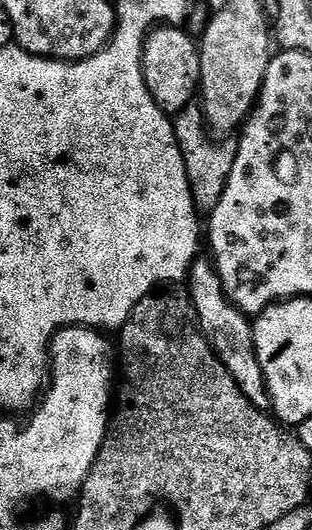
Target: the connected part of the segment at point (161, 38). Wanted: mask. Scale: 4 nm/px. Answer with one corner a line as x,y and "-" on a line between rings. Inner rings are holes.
158,26
145,38
145,52
141,58
145,84
159,109
173,117
198,98
201,81
201,49
198,40
181,27

